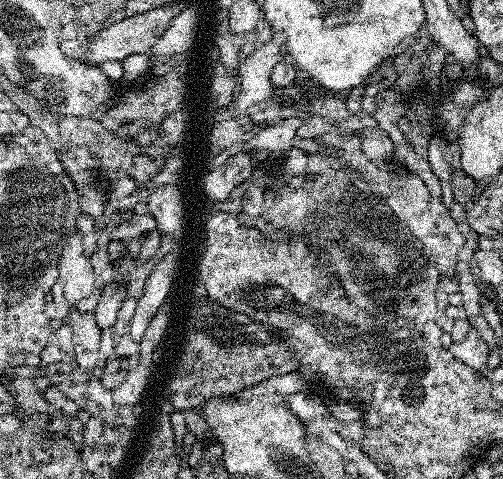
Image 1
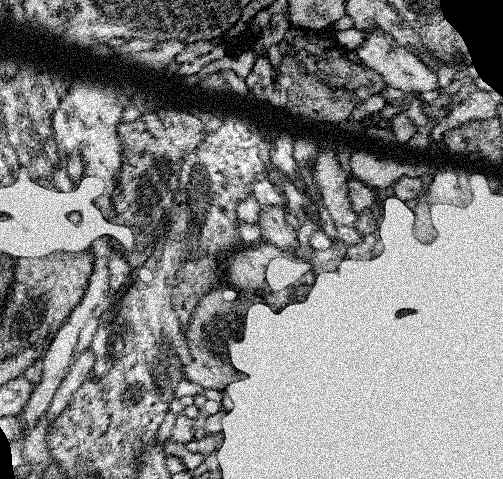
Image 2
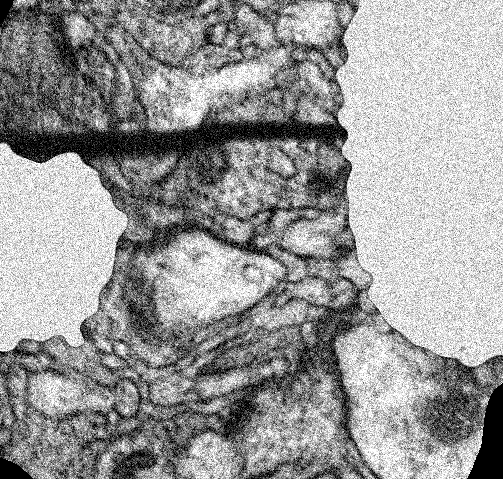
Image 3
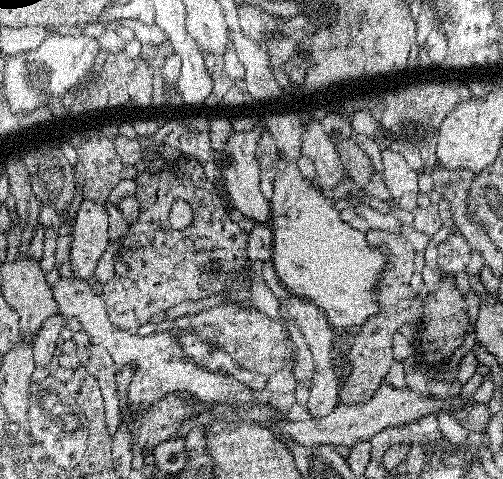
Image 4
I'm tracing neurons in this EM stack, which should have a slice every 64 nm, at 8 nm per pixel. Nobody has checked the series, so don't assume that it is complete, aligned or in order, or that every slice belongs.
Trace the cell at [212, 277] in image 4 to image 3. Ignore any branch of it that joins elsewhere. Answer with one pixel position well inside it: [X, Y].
[229, 168]

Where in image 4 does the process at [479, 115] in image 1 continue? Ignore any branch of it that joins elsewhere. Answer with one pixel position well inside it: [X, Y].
[470, 137]

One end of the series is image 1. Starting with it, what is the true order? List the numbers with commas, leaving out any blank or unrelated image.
1, 2, 3, 4

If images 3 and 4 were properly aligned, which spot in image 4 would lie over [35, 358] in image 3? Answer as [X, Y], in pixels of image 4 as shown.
[473, 347]

